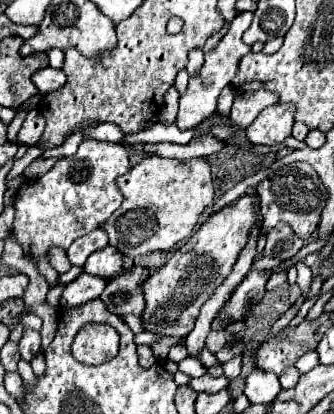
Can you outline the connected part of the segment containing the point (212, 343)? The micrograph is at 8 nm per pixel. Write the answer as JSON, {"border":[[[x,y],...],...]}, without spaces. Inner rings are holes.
{"border":[[[210,330],[208,338],[206,338],[206,346],[208,346],[208,350],[214,354],[214,352],[218,352],[220,348],[224,348],[224,344],[226,344],[224,330]]]}

